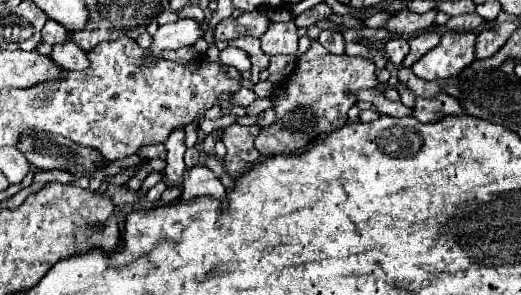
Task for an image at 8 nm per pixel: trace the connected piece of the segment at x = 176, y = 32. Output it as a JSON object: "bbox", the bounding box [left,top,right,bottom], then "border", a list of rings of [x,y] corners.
{"bbox":[150,18,202,58],"border":[[[178,18],[174,24],[160,26],[160,30],[154,34],[150,54],[154,58],[160,58],[162,50],[176,50],[182,46],[194,46],[200,36],[202,36],[202,30],[200,30],[198,20]]]}

